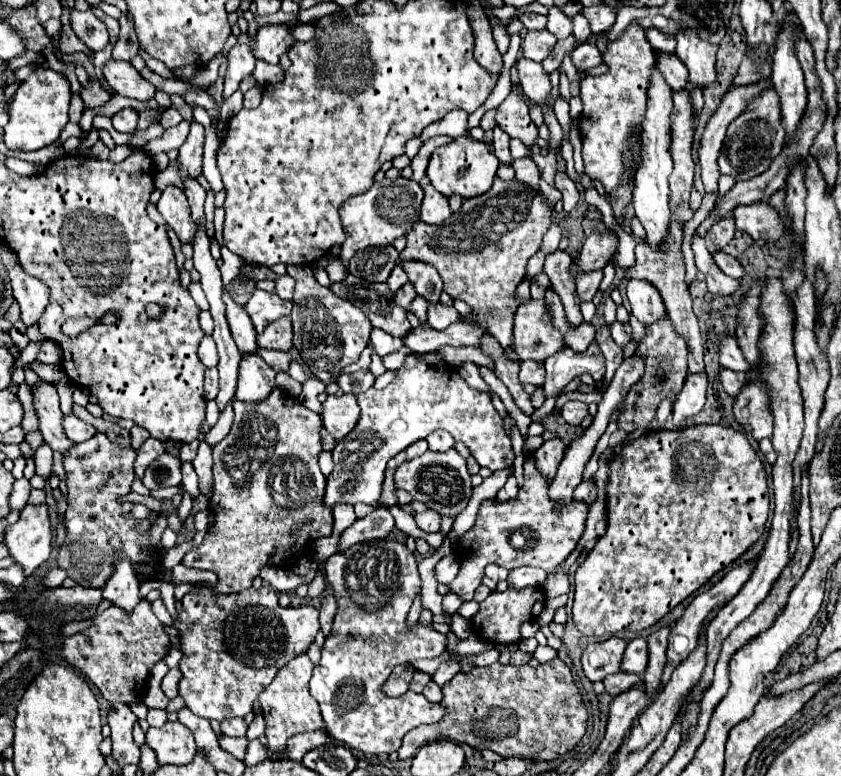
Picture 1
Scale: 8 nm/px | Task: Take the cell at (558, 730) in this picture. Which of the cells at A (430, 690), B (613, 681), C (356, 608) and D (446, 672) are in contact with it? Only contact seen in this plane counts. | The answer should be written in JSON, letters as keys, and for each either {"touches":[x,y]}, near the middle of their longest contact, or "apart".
{"A":{"touches":[442,694]},"B":"apart","C":{"touches":[424,723]},"D":{"touches":[451,679]}}

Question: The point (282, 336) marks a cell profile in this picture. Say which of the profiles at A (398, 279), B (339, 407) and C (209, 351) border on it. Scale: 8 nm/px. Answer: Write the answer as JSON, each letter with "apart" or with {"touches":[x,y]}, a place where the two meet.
{"A":"apart","B":"apart","C":"apart"}

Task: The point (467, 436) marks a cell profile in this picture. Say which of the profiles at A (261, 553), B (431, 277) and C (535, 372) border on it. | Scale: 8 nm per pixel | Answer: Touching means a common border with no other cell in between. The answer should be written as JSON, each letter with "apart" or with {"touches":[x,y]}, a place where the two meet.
{"A":{"touches":[323,495]},"B":"apart","C":"apart"}

